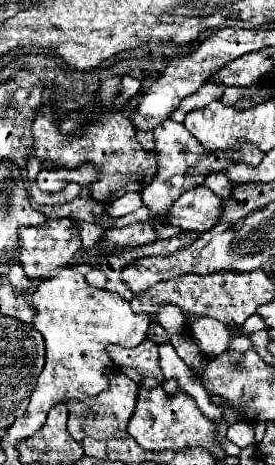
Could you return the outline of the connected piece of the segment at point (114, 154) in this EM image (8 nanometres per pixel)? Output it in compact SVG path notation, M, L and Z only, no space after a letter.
M114 109L112 115L106 115L106 121L100 121L98 125L86 125L84 137L62 137L58 133L58 121L48 113L40 113L34 119L32 125L32 135L34 135L34 157L28 161L28 179L32 187L32 195L36 197L36 175L40 173L40 159L50 159L58 163L58 167L64 169L76 169L84 163L92 163L98 169L98 179L90 185L90 193L96 201L102 203L112 203L120 195L124 195L128 185L140 183L140 185L150 185L156 171L156 153L146 153L140 143L136 141L134 127L130 125L128 117L122 115L122 111Z

